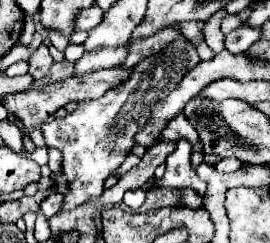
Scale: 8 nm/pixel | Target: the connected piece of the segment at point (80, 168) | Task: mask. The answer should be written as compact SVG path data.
M189 40L171 42L161 54L141 60L133 76L121 86L109 90L99 100L85 100L77 110L69 112L65 118L55 118L43 124L43 136L47 146L61 150L63 155L62 172L67 180L67 194L61 210L71 210L85 204L91 198L101 196L105 180L123 164L125 152L133 148L133 132L149 120L149 112L157 100L169 96L181 78L199 62L197 50Z

